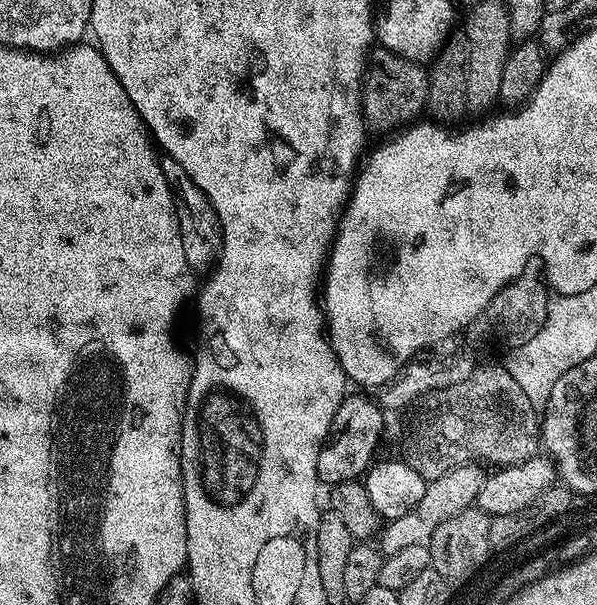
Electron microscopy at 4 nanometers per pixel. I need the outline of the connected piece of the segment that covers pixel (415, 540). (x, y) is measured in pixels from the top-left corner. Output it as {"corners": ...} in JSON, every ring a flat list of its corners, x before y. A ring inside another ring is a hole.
{"corners":[[476,464,456,466,452,470,447,470,442,476,431,479,425,485,424,495,422,500,418,500,415,510,406,512,406,516,398,516,391,519,383,527,382,533,378,538,379,545,388,554,393,554,402,548,428,544,432,533,443,521,471,507,475,503,478,492,482,492,482,484,486,477,485,471,482,472,479,468,481,469]]}

